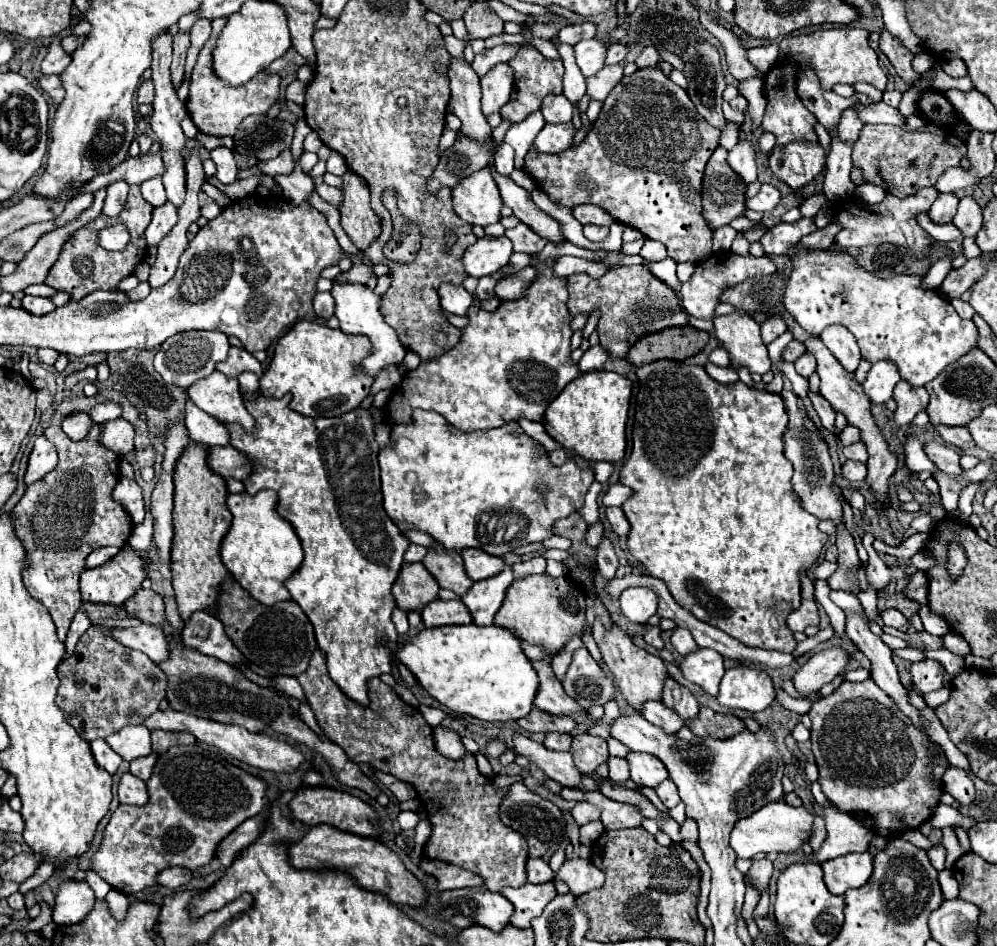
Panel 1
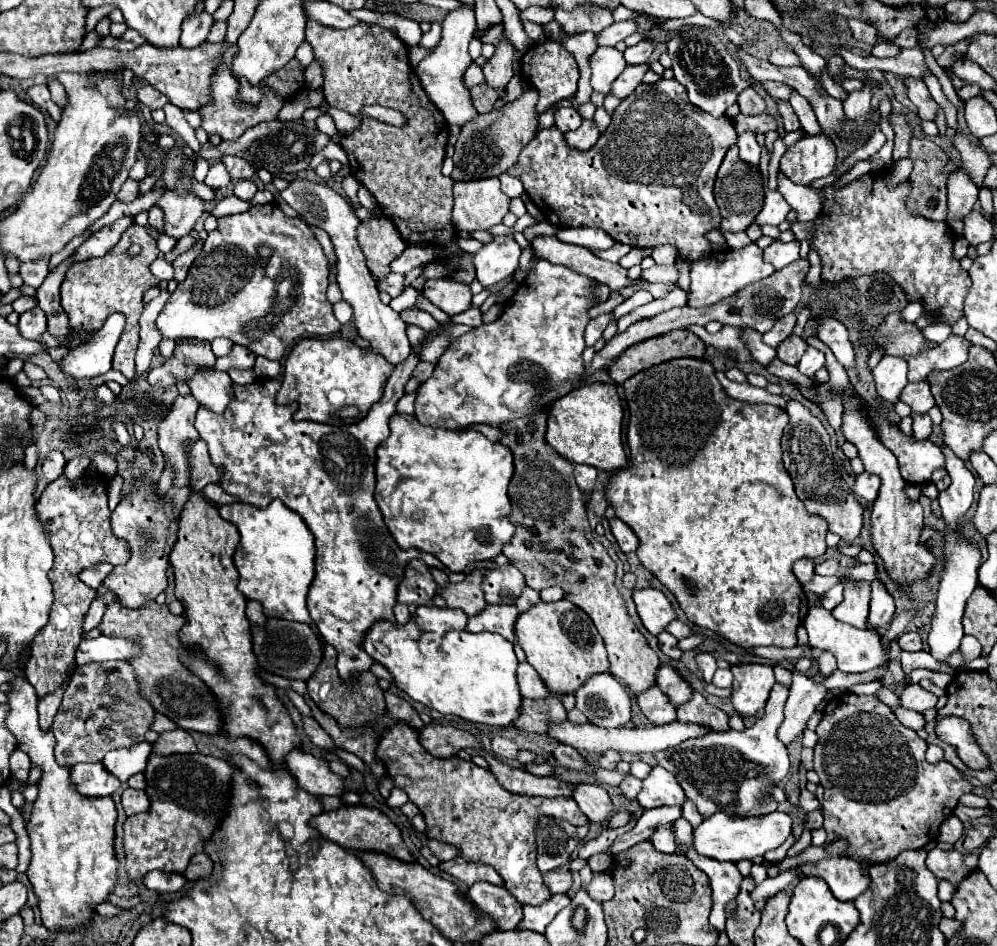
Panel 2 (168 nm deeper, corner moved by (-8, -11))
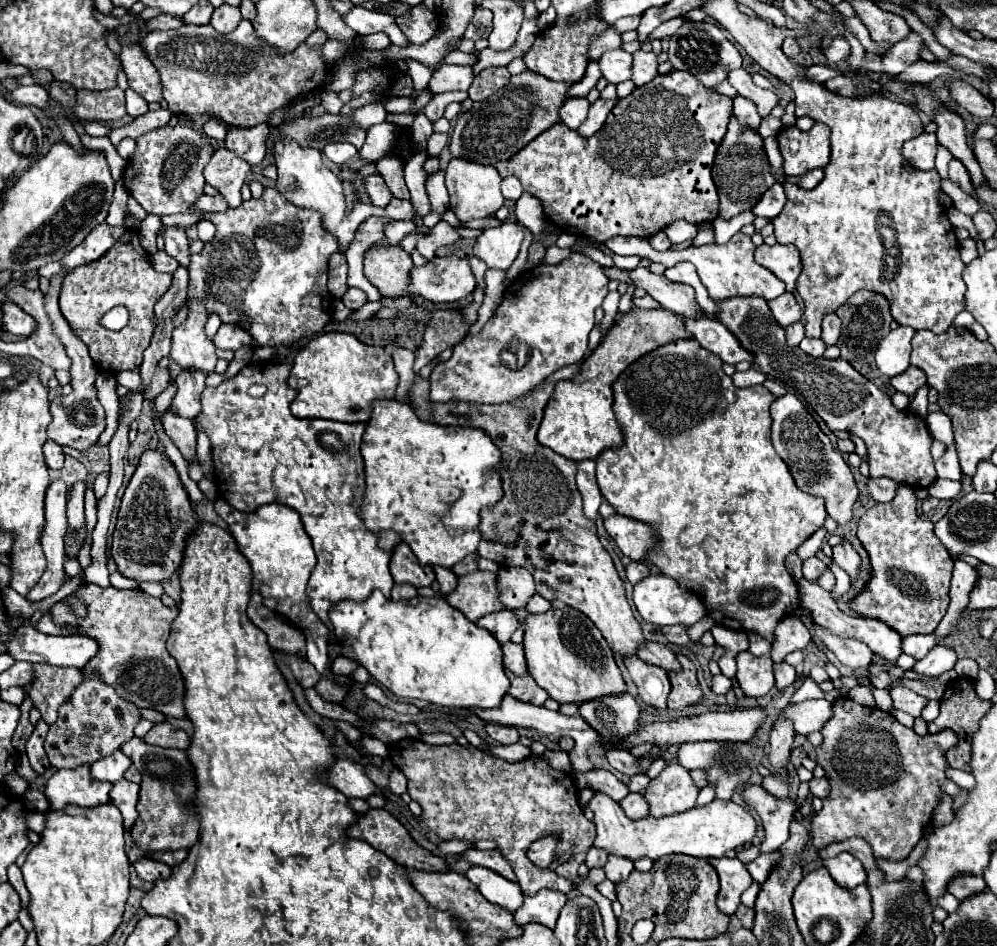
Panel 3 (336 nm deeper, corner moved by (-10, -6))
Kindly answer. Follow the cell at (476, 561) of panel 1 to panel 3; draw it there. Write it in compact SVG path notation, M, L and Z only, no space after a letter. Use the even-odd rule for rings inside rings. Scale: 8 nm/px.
M502 568L498 572L498 594L506 608L524 608L536 594L532 574L524 568Z

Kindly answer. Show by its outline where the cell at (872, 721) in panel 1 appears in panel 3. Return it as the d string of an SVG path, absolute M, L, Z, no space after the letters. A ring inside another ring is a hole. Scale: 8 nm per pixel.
M846 696L834 702L834 718L830 718L830 722L822 728L822 734L824 742L816 748L816 762L826 770L830 794L824 798L822 810L812 818L812 844L822 850L832 842L858 836L872 846L876 858L908 858L922 838L922 830L930 822L932 810L942 794L938 780L946 778L946 758L942 758L942 748L936 744L934 736L918 736L912 728L898 724L892 714L878 708L864 708Z

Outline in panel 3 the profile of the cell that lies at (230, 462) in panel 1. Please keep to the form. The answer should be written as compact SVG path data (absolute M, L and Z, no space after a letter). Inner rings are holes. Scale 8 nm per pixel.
M168 408L162 416L162 426L164 426L164 432L180 448L182 456L192 458L196 454L196 428L190 418L182 418Z

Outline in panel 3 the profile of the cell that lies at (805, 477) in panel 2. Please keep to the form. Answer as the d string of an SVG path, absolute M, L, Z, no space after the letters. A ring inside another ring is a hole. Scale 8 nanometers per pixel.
M784 394L776 398L770 406L770 414L774 420L772 422L772 446L778 452L778 456L786 462L786 466L790 468L790 474L794 476L796 486L802 492L822 496L826 502L828 516L832 516L838 524L850 522L852 506L858 498L858 488L842 454L834 450L828 436L820 430L818 422L808 414L804 404L794 394Z

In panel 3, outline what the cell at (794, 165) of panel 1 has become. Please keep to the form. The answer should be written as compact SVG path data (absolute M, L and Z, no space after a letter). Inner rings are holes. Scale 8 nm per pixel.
M796 124L794 126L784 126L778 136L778 146L784 158L784 172L786 176L802 176L808 170L814 168L824 168L830 160L830 128L826 124L814 124L808 132L802 132Z

